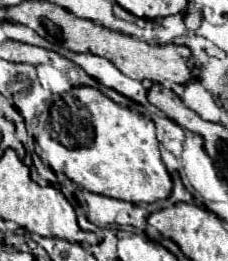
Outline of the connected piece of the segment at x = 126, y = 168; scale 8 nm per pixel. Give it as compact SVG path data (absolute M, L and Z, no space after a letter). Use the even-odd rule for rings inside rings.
M72 87L66 93L52 95L46 103L46 111L38 117L34 133L36 155L54 171L82 187L86 193L104 195L132 205L154 203L172 195L172 179L160 159L160 143L154 133L154 123L142 117L130 107L122 107L102 95L96 87Z

